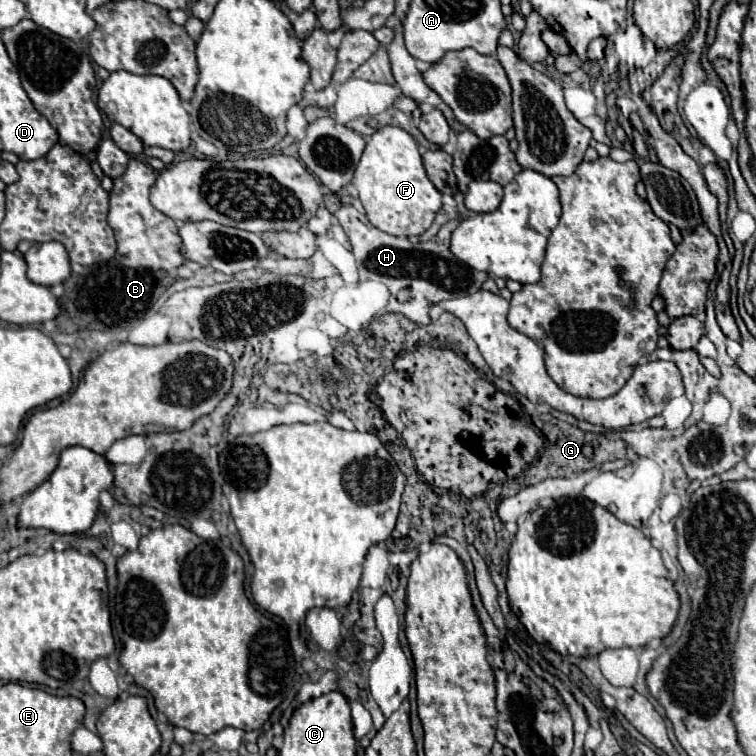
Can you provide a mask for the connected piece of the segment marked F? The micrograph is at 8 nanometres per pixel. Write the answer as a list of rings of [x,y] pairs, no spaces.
[[[381,127],[367,139],[353,185],[371,225],[395,237],[423,235],[443,205],[441,191],[433,187],[423,169],[417,141],[401,127]]]

